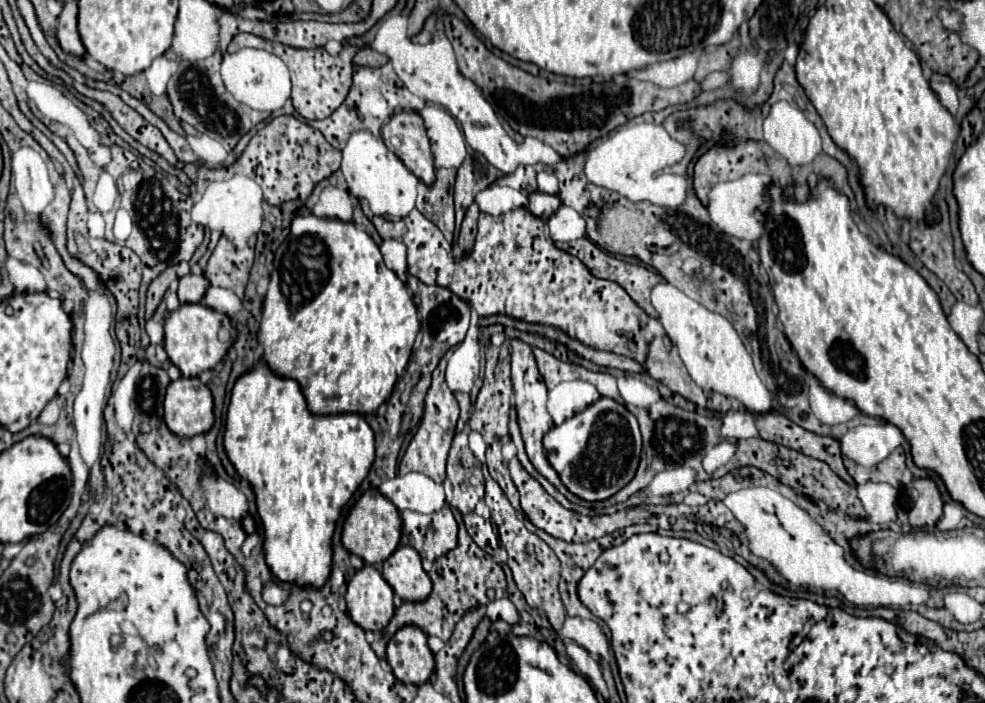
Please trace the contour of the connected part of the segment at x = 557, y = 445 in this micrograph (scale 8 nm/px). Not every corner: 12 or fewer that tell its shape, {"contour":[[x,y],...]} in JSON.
{"contour":[[600,398],[544,436],[552,468],[584,500],[636,474],[642,438]]}

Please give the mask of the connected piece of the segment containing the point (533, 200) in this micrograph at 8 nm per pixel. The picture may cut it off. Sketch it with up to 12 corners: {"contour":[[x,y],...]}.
{"contour":[[530,194],[530,212],[548,220],[558,208],[560,198]]}

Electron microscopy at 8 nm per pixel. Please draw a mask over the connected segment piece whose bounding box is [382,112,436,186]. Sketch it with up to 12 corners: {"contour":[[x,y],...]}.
{"contour":[[400,112],[382,126],[382,140],[426,186],[434,156],[422,118]]}

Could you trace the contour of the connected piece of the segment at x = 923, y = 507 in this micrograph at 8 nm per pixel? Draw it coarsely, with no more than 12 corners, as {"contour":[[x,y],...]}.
{"contour":[[930,478],[914,480],[918,500],[908,510],[912,528],[934,530],[942,498]]}

